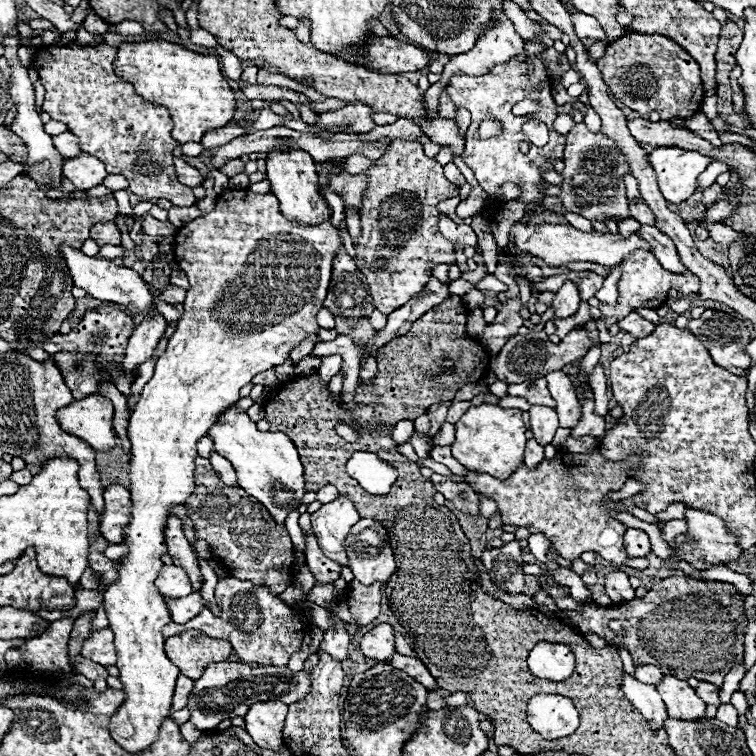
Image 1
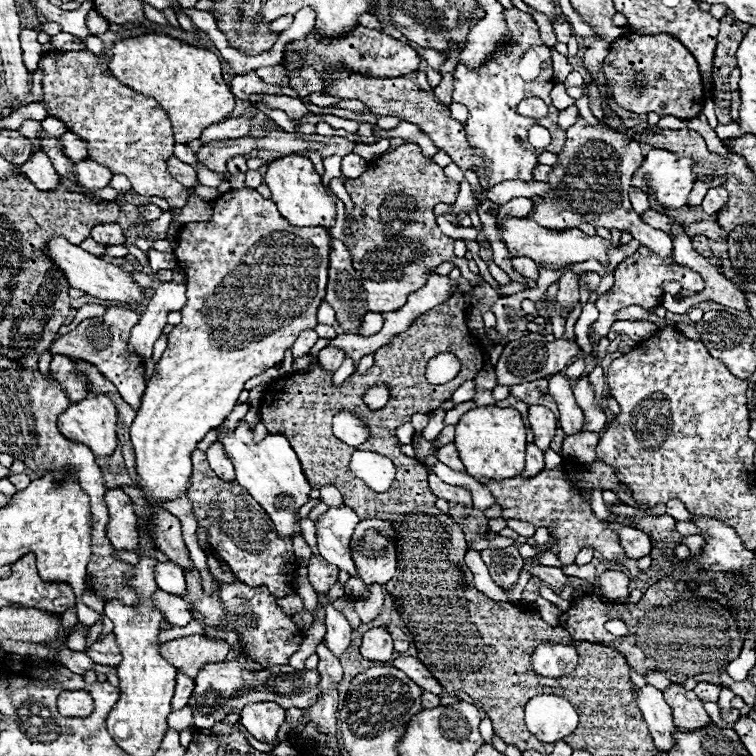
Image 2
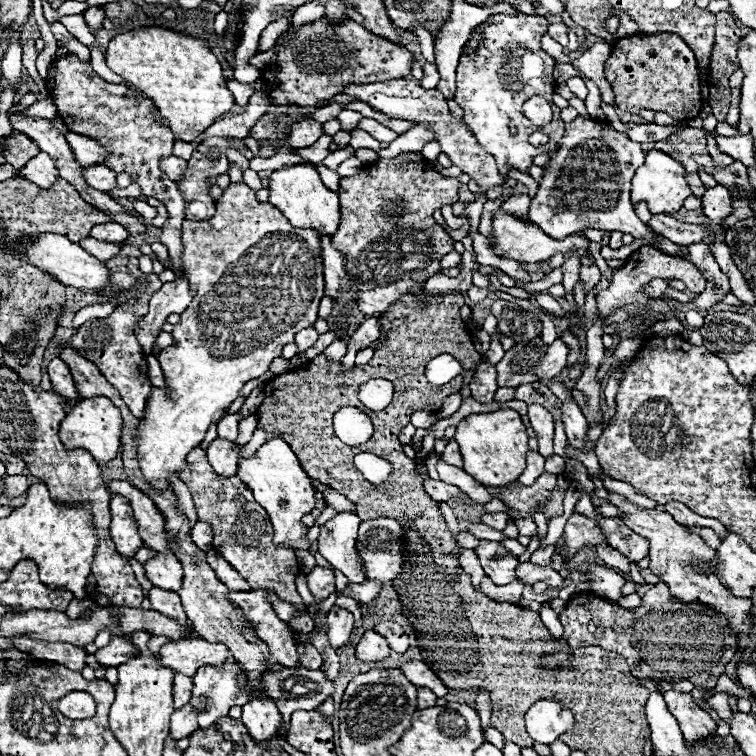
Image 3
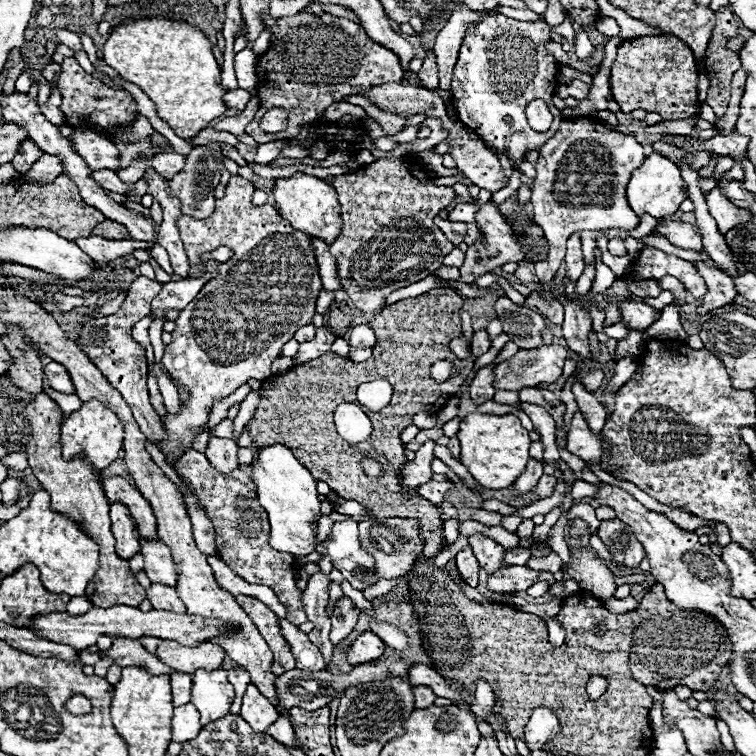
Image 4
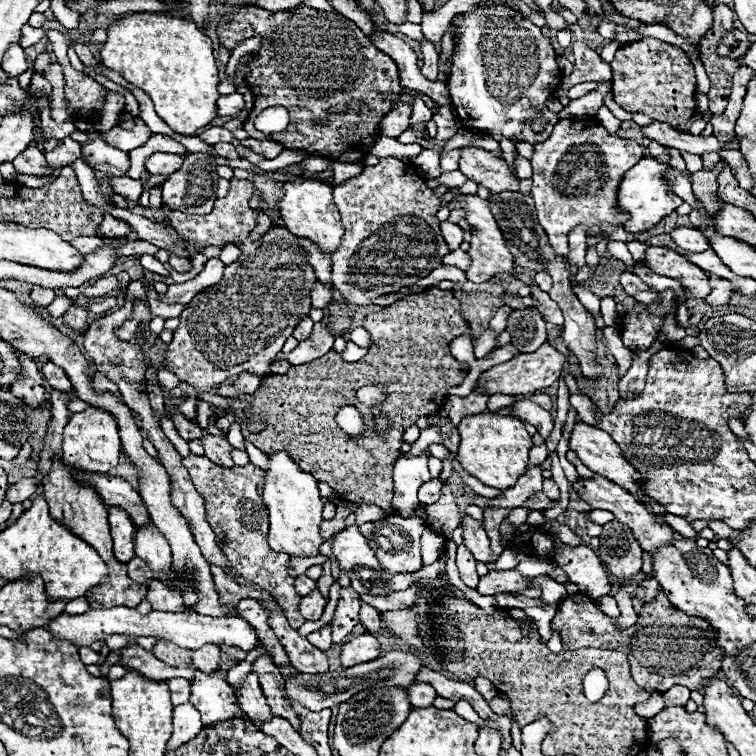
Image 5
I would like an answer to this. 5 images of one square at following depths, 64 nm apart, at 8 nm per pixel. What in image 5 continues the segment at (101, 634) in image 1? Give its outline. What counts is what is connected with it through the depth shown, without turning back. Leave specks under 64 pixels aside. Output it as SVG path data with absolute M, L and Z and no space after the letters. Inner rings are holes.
M130 644L126 648L120 650L120 664L124 666L130 666L138 672L142 672L144 676L148 678L154 678L154 680L170 680L170 678L192 678L196 674L196 668L192 666L168 666L164 664L162 660L154 658L152 652L144 650L142 646L138 644Z

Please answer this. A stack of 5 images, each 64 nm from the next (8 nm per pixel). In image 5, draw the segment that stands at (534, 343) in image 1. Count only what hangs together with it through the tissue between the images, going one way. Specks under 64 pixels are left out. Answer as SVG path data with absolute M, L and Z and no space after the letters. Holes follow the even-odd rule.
M546 342L536 352L518 354L516 358L482 372L480 382L484 382L482 386L490 394L532 394L532 392L552 386L560 378L560 372L564 366L566 366L566 356Z

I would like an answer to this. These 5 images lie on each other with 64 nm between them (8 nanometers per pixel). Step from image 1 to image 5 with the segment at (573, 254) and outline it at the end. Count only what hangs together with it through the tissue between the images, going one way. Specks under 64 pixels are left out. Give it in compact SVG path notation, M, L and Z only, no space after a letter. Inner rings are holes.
M468 196L468 202L458 204L458 202L450 202L450 208L464 208L468 212L466 220L472 226L472 240L470 240L470 268L466 270L466 278L470 282L486 282L488 278L500 274L500 272L510 272L514 268L514 256L510 254L506 240L502 236L502 230L498 228L494 214L490 210L490 202L478 198L478 196Z

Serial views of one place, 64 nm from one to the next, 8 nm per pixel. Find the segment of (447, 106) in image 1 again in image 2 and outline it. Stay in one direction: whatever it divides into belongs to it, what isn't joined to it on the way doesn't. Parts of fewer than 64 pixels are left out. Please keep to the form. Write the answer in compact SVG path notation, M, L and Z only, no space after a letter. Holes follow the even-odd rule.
M442 72L442 82L434 88L436 98L450 108L452 104L452 72Z

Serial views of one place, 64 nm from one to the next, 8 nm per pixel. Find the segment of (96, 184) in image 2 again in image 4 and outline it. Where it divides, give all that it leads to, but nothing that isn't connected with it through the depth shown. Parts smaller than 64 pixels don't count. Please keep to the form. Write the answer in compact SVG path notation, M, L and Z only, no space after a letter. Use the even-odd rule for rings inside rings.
M94 170L90 178L92 178L94 182L98 182L98 186L102 186L102 188L108 190L108 192L118 192L118 194L122 194L122 192L126 192L126 190L132 188L132 184L120 182L120 178L116 176L114 170Z

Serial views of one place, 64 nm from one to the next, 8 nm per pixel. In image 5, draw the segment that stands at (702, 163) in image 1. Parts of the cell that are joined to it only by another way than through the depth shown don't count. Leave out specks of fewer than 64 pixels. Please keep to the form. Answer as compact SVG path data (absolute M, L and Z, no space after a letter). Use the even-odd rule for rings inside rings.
M642 158L634 168L630 168L624 174L620 182L620 190L618 190L618 206L630 214L630 220L624 224L628 232L650 230L652 226L656 226L662 218L670 216L682 204L682 198L678 198L672 192L670 182L664 178L668 168L670 168L668 164L658 162L656 158Z

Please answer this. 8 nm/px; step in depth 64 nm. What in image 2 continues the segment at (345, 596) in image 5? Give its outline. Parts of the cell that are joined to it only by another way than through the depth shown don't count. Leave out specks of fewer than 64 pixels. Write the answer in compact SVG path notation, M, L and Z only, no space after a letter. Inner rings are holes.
M317 593L318 603L326 608L326 646L334 656L342 656L350 644L350 634L352 628L348 620L332 606L332 602L327 600L326 594Z

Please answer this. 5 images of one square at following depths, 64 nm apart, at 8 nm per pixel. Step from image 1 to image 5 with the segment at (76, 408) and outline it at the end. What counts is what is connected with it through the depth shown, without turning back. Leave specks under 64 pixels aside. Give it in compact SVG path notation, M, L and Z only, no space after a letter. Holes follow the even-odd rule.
M90 406L84 412L72 414L62 434L62 462L82 468L84 472L108 472L120 458L120 434L116 420L102 408Z

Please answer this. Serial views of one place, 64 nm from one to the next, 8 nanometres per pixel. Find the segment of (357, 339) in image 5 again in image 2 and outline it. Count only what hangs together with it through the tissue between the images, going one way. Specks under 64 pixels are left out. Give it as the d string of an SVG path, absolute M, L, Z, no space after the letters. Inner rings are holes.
M368 312L368 314L364 316L364 324L362 324L359 335L363 337L371 336L376 334L376 332L378 332L382 326L384 326L384 318L382 318L382 314ZM346 357L342 363L342 366L340 366L340 368L333 373L333 384L335 386L341 385L354 371L355 369L353 361Z

